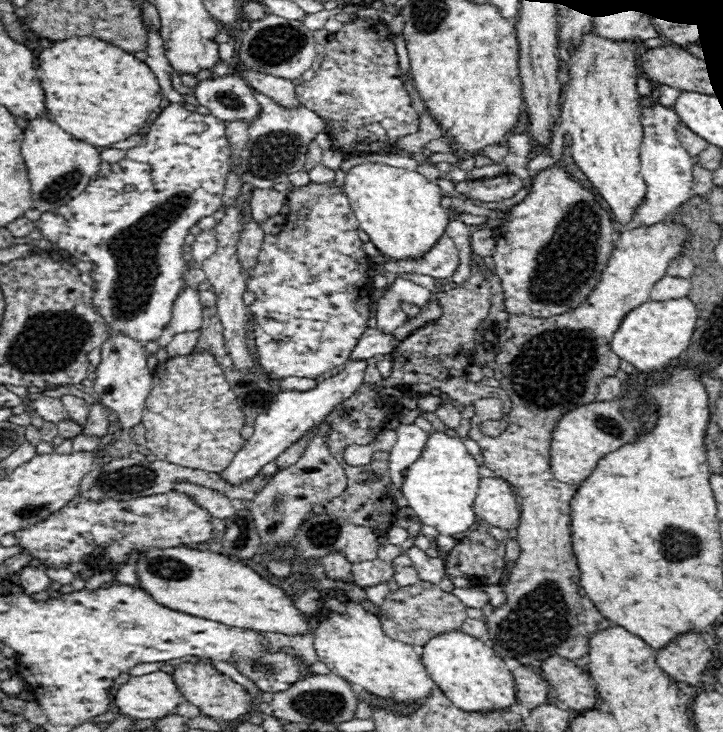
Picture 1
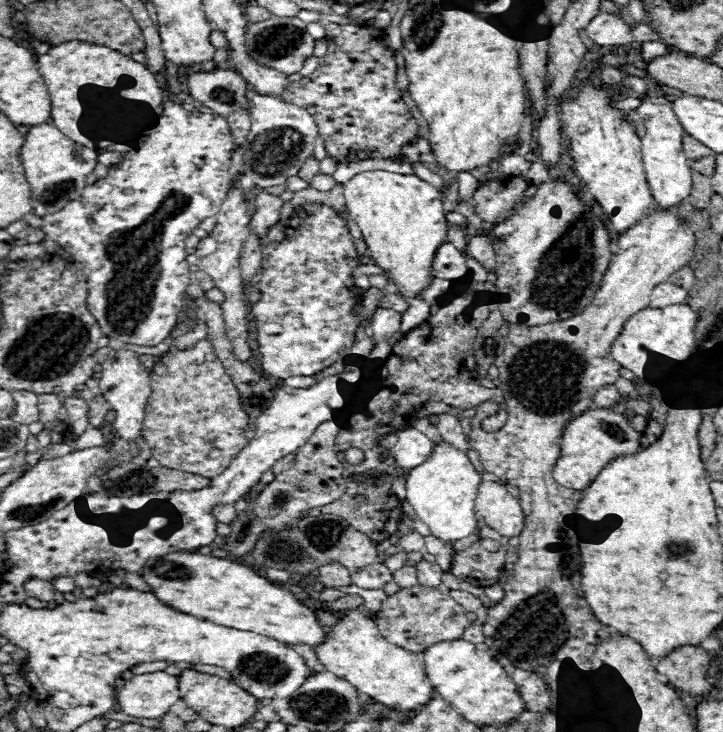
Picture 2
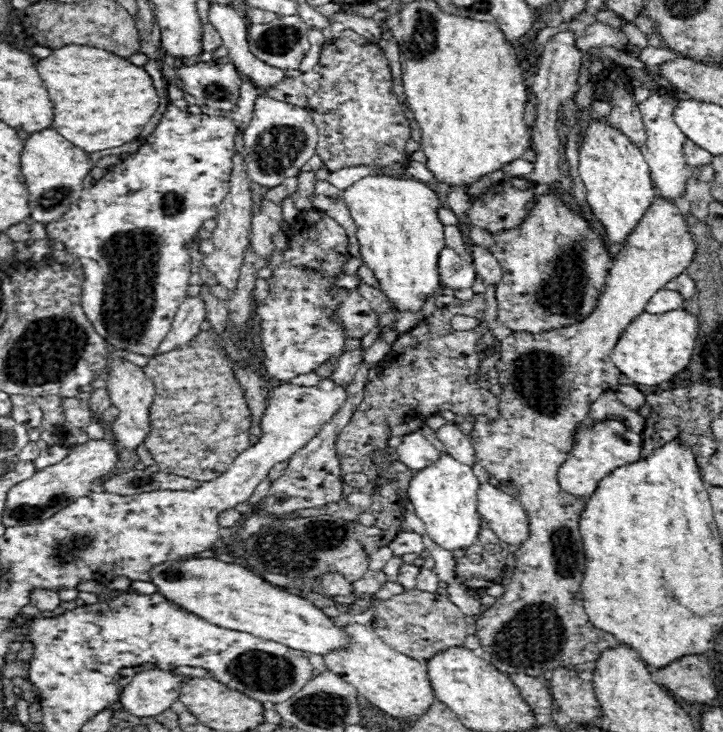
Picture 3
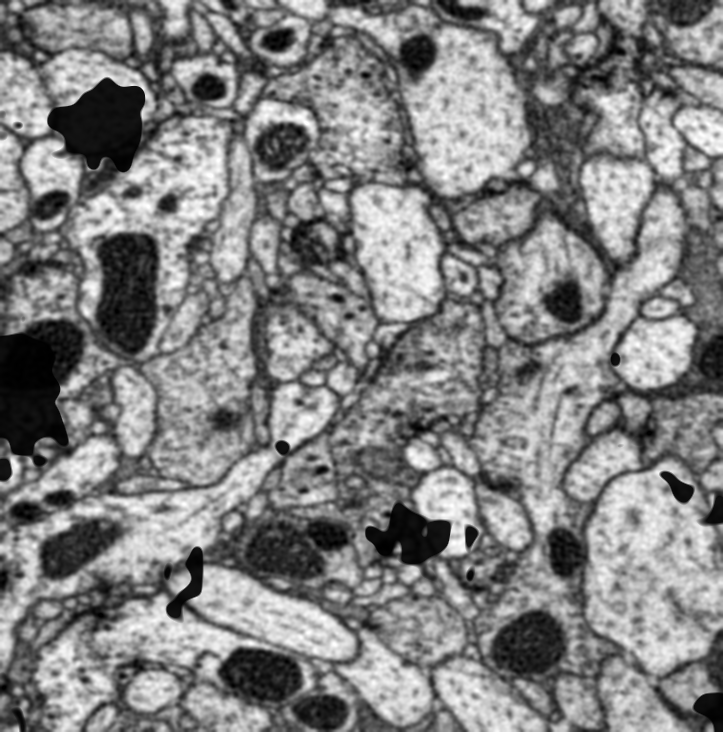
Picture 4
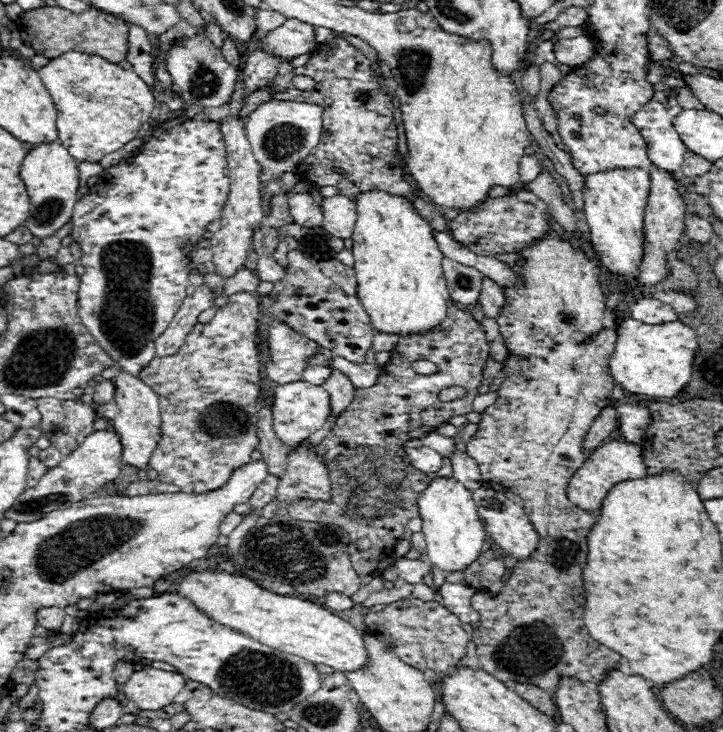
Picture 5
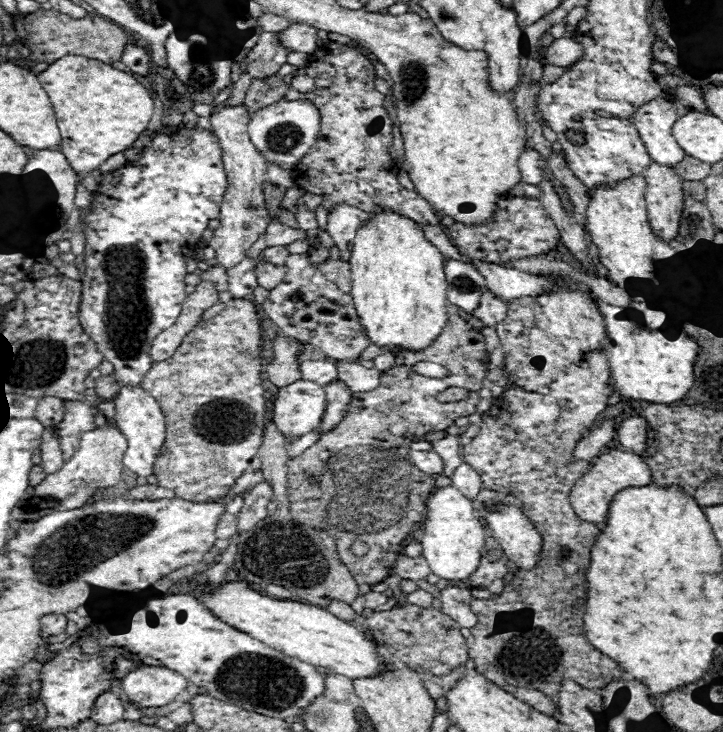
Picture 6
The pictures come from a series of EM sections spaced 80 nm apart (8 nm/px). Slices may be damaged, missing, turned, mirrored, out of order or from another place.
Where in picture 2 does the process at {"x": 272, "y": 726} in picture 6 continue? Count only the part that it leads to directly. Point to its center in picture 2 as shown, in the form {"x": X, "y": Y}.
{"x": 223, "y": 704}

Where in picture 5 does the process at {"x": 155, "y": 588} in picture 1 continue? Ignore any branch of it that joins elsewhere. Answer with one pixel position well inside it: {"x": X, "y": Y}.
{"x": 301, "y": 627}

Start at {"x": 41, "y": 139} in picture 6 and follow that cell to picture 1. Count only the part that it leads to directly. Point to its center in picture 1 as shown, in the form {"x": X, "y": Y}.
{"x": 15, "y": 84}

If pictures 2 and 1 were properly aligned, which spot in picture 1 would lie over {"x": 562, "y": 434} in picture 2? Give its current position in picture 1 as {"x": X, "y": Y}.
{"x": 562, "y": 434}

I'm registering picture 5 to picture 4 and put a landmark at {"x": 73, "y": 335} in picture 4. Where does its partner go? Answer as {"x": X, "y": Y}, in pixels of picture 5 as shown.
{"x": 73, "y": 335}

